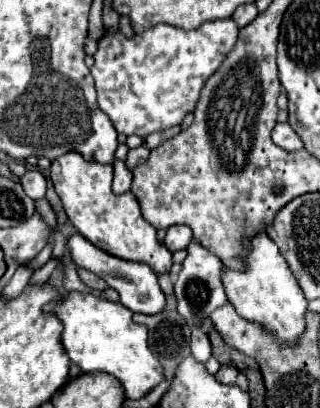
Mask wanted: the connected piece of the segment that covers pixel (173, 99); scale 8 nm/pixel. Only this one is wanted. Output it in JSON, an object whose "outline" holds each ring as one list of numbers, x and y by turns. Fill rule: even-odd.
{"outline":[[233,19,211,21,191,31,183,31,171,25,157,25,155,29,139,33,137,37,131,39,127,39,123,33,103,35,99,39,95,65,91,69,95,77,101,111,111,119,115,131,123,135,147,137,149,133,181,125,185,115,195,109,205,81,219,69,227,53,233,49,237,35,239,35,239,27,235,25]]}

